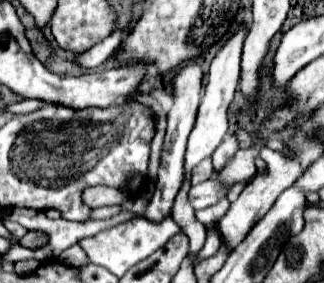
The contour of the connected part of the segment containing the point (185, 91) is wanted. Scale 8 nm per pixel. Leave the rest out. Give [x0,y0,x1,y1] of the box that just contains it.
[144,62,204,222]

